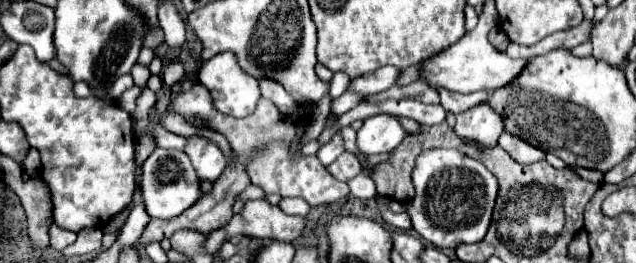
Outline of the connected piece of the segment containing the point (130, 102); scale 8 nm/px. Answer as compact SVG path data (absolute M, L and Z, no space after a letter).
M134 85L132 89L124 91L124 93L118 97L118 105L124 107L128 113L132 113L136 107L136 97L138 97L138 93L141 93L142 89L143 88Z

